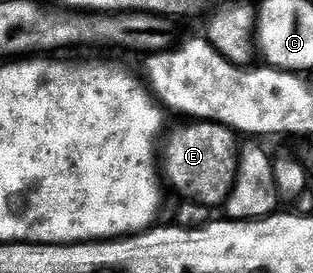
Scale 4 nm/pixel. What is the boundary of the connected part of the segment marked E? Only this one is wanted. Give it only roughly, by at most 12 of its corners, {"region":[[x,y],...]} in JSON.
{"region":[[186,122],[160,146],[165,181],[199,203],[225,203],[239,135]]}

